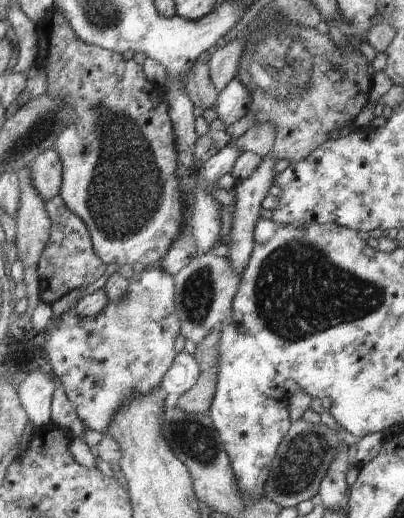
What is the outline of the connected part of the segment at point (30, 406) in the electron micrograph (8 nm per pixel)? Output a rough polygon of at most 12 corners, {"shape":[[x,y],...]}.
{"shape":[[39,370],[17,384],[19,401],[37,429],[51,421],[55,383]]}

